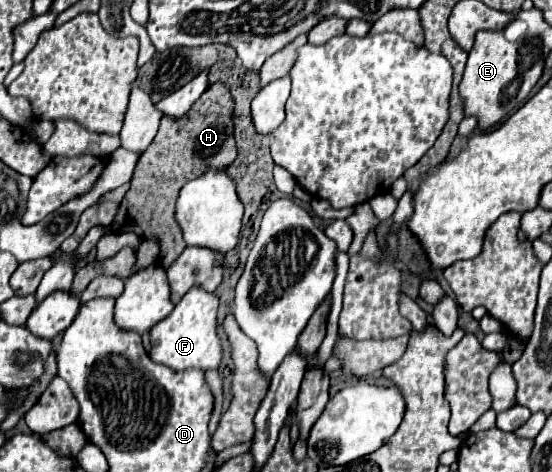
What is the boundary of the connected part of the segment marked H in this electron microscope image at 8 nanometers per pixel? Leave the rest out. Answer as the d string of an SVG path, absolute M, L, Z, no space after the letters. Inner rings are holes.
M215 82L201 94L201 98L191 106L191 110L185 116L163 116L157 136L137 162L137 168L131 178L131 188L119 206L111 230L131 230L137 232L141 238L159 238L159 262L163 268L169 268L187 246L181 238L181 228L177 228L177 222L173 220L173 210L181 186L201 176L209 166L227 168L235 160L235 156L237 146L233 138L233 98L229 96L229 86L225 86L223 82ZM175 150L181 150L183 154L175 158Z

